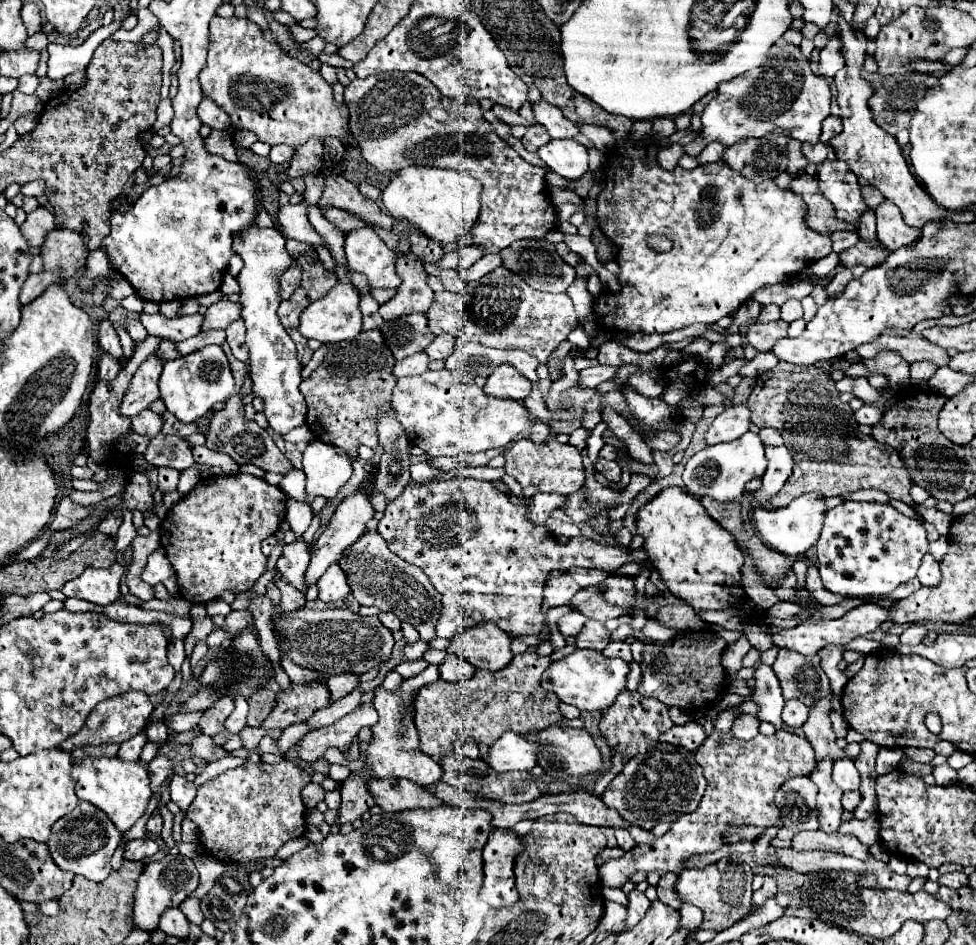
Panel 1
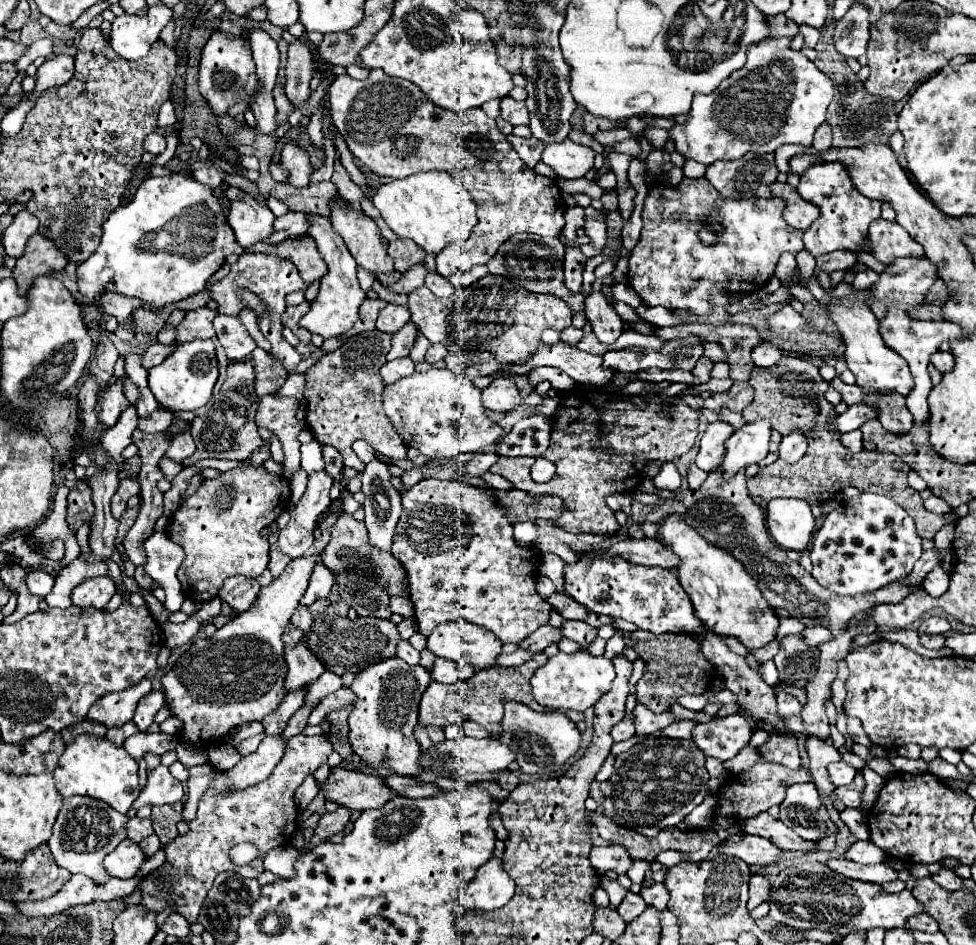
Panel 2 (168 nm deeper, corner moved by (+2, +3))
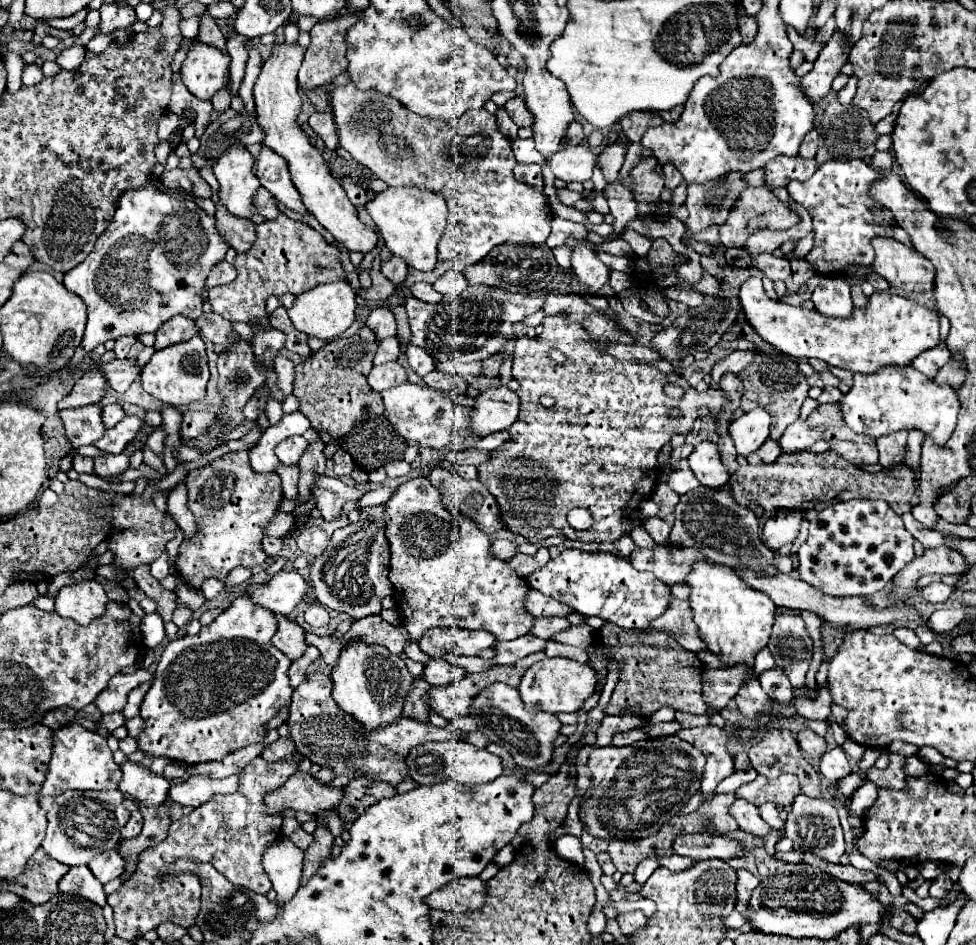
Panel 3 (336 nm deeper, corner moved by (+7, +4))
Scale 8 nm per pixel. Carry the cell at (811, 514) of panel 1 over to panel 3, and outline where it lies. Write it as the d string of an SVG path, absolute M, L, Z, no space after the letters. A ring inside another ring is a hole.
M778 511L776 517L770 517L764 523L764 539L770 549L780 549L788 543L794 543L796 537L800 535L800 523L802 523L802 513L800 511Z

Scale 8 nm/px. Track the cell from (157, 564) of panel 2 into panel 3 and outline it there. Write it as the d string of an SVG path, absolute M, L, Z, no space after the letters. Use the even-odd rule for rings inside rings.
M162 551L162 557L158 557L156 561L152 561L152 575L156 579L164 579L170 573L170 561L168 561L168 553Z

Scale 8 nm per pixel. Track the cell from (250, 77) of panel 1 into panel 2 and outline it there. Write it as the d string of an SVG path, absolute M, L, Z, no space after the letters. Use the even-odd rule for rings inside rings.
M213 32L199 60L199 92L211 106L211 110L217 116L223 116L235 102L249 104L255 86L257 86L257 76L255 76L255 62L251 58L251 48L243 42L243 38L233 38L221 32Z

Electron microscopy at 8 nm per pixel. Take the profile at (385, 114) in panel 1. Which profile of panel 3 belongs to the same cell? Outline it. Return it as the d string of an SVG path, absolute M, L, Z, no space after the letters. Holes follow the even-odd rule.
M352 81L346 85L334 87L330 91L334 121L338 125L340 147L344 147L360 165L368 167L378 179L382 179L390 187L424 187L446 195L450 221L448 231L438 243L438 259L452 261L456 269L466 269L476 265L486 257L486 253L502 243L544 243L550 235L550 223L554 213L548 205L546 195L514 177L512 169L516 165L514 153L510 149L510 139L506 139L498 127L496 117L486 109L474 109L464 113L464 117L456 121L436 121L430 117L420 117L410 109L404 109L400 101L394 97L384 97L384 93L376 93L374 89L356 89Z

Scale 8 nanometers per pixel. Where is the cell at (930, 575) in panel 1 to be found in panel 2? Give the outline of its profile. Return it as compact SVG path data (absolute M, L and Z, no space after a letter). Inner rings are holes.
M937 566L937 568L933 568L933 570L925 576L923 588L925 588L925 592L929 592L931 596L939 598L939 596L945 594L947 588L949 588L949 576L943 572L941 566Z

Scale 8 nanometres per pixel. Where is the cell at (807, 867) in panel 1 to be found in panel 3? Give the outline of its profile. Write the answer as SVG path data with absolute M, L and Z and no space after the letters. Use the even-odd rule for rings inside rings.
M680 835L674 841L674 851L678 855L684 857L692 857L692 861L704 861L704 859L736 859L736 857L744 857L746 849L738 839L726 837L726 835L718 835L718 837L710 837L710 835Z

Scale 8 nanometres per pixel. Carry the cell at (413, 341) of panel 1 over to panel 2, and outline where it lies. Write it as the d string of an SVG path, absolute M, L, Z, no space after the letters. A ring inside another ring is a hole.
M413 322L405 324L399 332L393 334L393 340L391 340L391 350L387 354L387 360L395 360L395 358L403 358L409 354L413 342L417 338L417 326L413 326Z

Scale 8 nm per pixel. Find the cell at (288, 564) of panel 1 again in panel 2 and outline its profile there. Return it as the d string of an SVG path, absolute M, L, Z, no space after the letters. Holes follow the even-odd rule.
M319 470L309 474L307 490L301 500L289 512L291 520L279 534L279 548L291 558L299 558L313 544L313 528L321 512L331 504L329 490L333 486L333 478Z

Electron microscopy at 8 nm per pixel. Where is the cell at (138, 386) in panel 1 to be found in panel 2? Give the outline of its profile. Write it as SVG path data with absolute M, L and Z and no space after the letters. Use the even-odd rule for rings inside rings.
M121 382L111 384L111 386L105 390L105 394L101 396L99 404L101 404L99 420L101 420L107 428L113 428L115 422L117 422L117 418L119 418L119 414L121 414L127 406L131 406L129 400L127 400L125 394L123 394Z

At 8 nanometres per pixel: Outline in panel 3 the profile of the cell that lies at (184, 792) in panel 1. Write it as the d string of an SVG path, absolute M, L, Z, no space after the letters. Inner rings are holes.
M132 761L122 763L120 769L124 773L124 777L118 785L118 789L122 793L132 795L136 801L140 801L146 807L160 805L168 799L170 781L164 779L162 775L156 775L148 767L142 767L142 765L132 763Z

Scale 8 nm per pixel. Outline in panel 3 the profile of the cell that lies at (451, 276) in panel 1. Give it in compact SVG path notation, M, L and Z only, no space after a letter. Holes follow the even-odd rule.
M414 283L412 295L426 301L426 303L440 303L442 301L442 295L430 283Z

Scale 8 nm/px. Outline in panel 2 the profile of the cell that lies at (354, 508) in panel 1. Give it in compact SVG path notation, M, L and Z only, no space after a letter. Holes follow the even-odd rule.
M307 556L301 560L291 560L289 566L273 578L269 586L261 586L257 600L247 612L235 614L223 628L219 628L211 638L199 638L191 644L191 648L175 662L175 666L161 678L163 694L165 694L165 706L171 710L171 716L181 720L183 728L179 732L179 738L183 742L189 742L195 748L207 750L215 742L223 742L225 736L229 736L235 728L247 722L261 722L267 714L279 708L283 702L285 690L285 676L287 676L287 664L285 664L285 646L283 646L283 630L289 624L289 618L293 610L297 608L301 594L305 594L305 586L309 584L309 574L313 572L313 566L319 562L317 556Z

